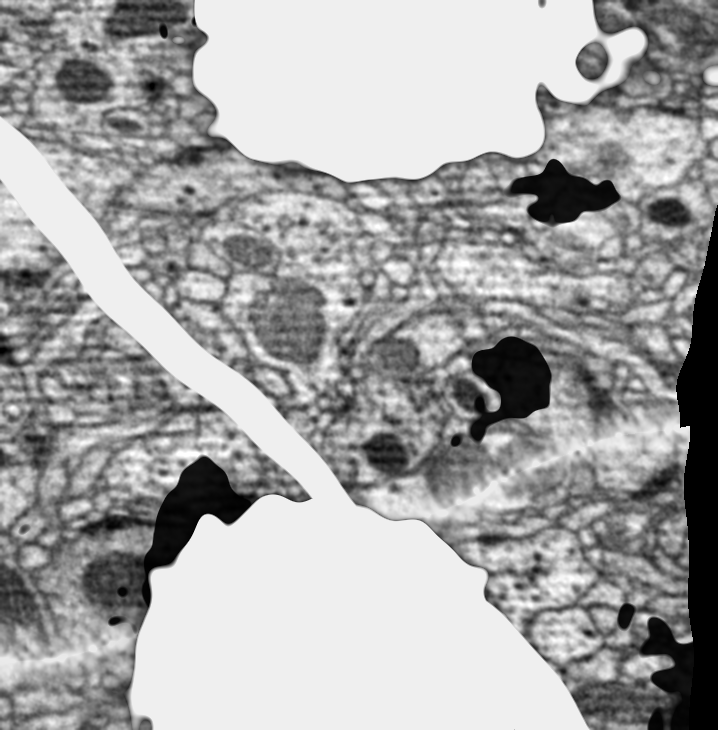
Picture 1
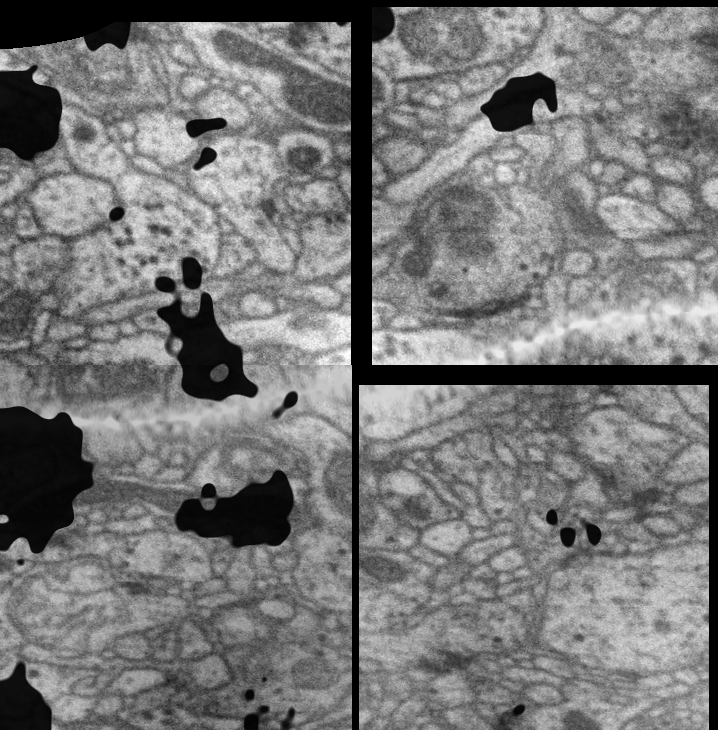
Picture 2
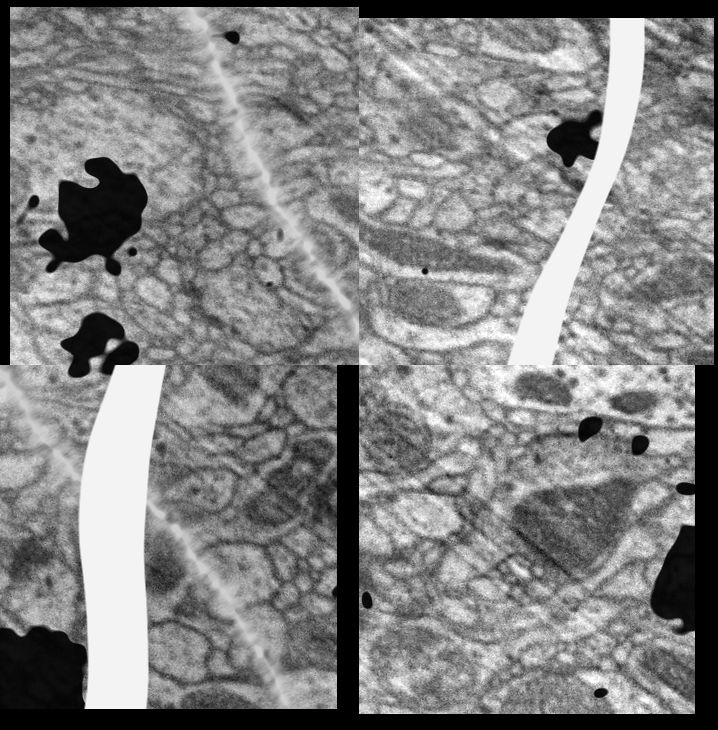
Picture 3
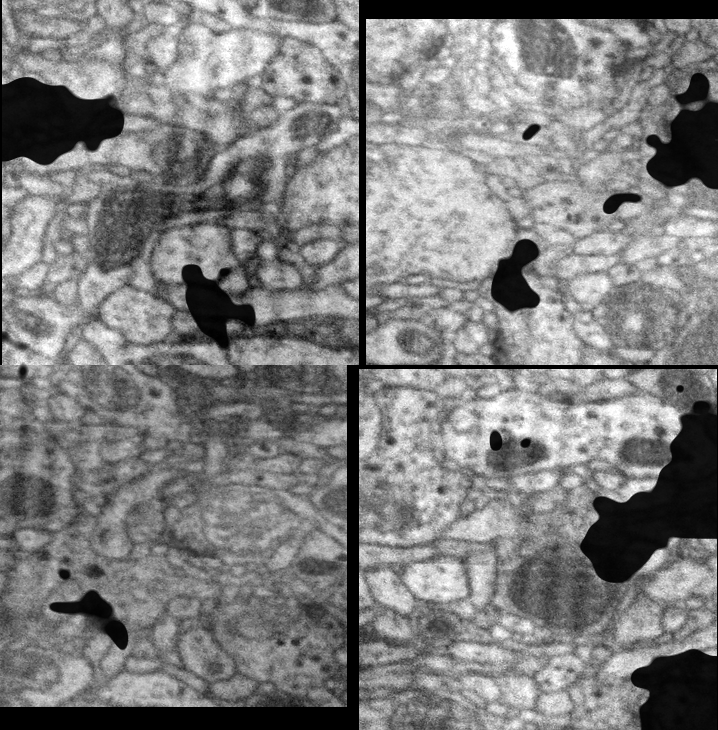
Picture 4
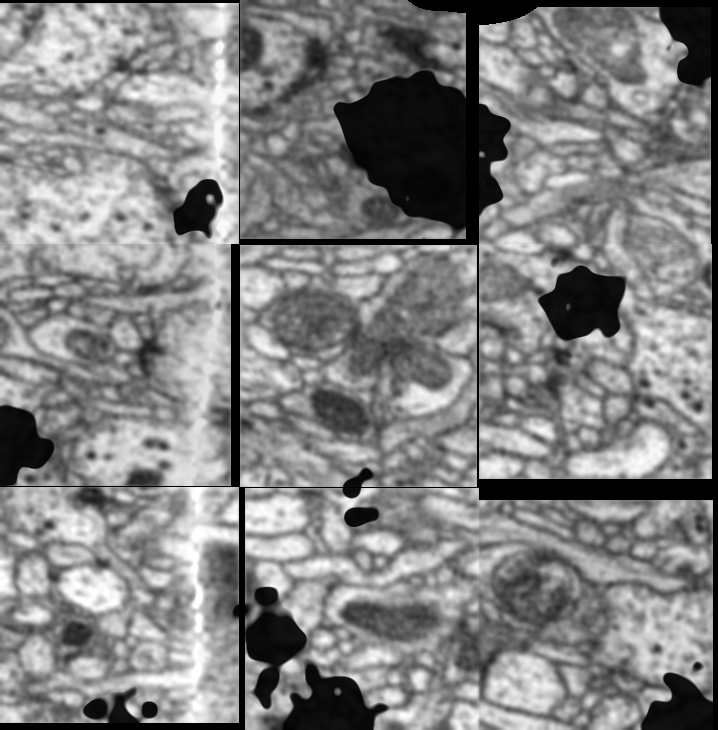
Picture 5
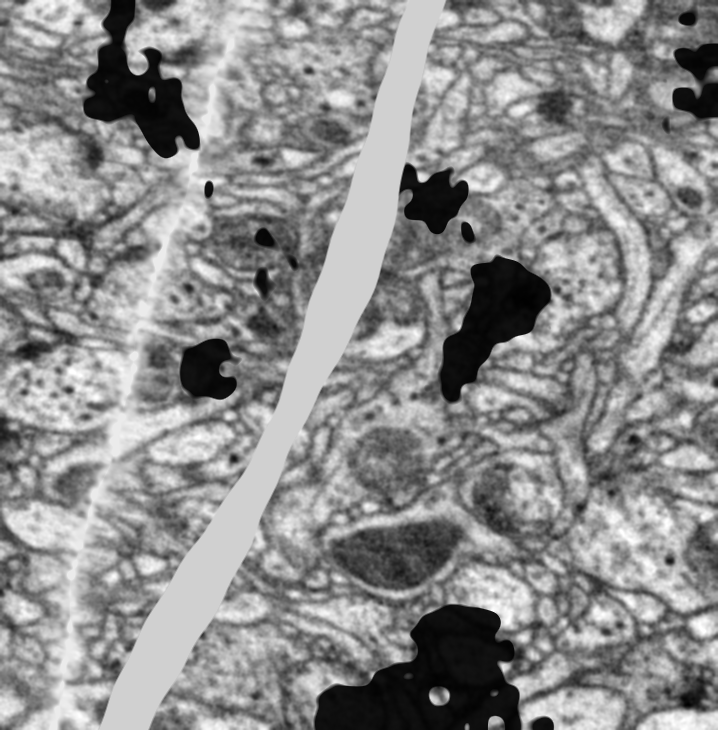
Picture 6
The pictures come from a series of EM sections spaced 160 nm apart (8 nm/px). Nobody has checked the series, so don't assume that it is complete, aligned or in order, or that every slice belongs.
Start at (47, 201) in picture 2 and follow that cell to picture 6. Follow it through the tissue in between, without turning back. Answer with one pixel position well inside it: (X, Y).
(494, 595)

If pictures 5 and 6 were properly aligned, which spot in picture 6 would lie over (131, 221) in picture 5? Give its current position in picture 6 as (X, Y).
(49, 145)

